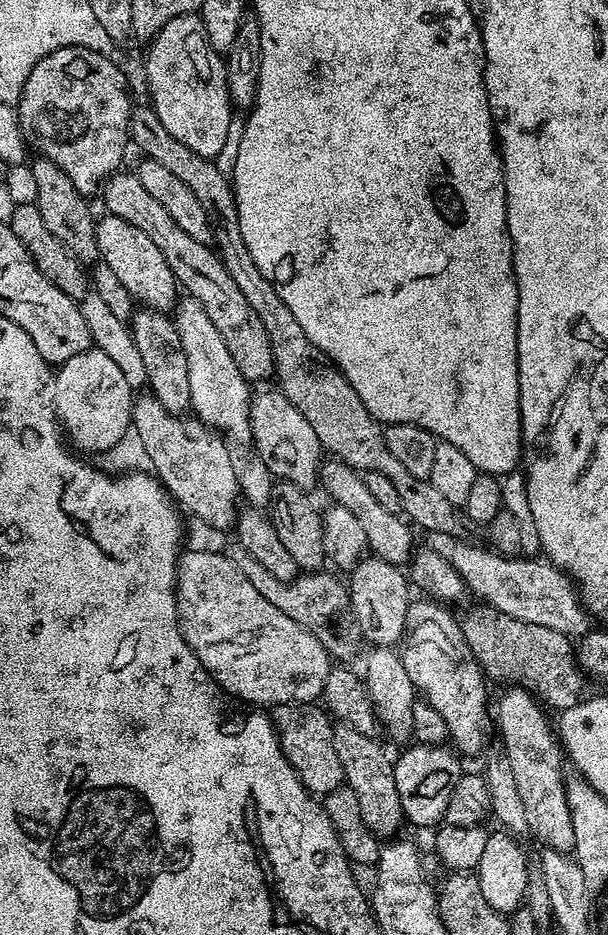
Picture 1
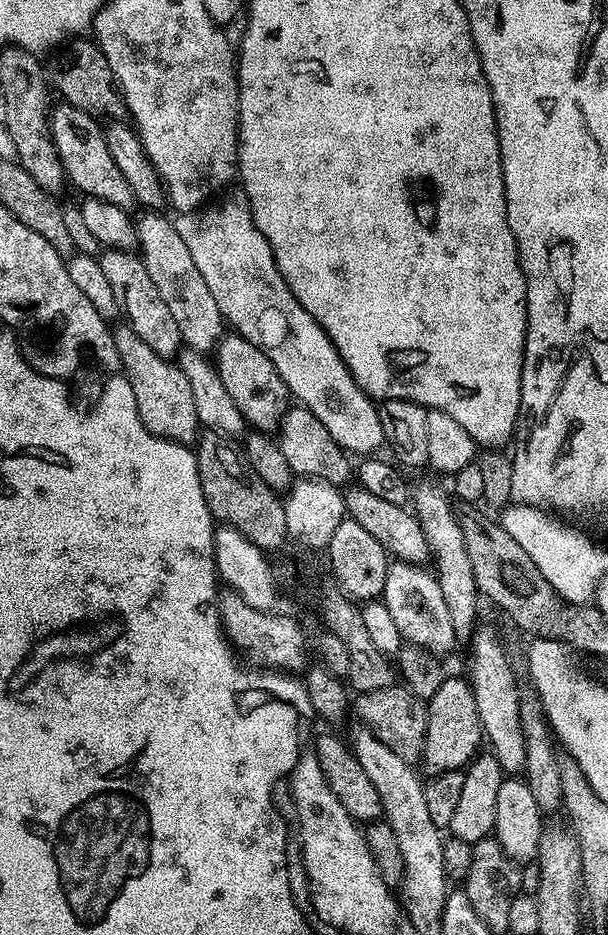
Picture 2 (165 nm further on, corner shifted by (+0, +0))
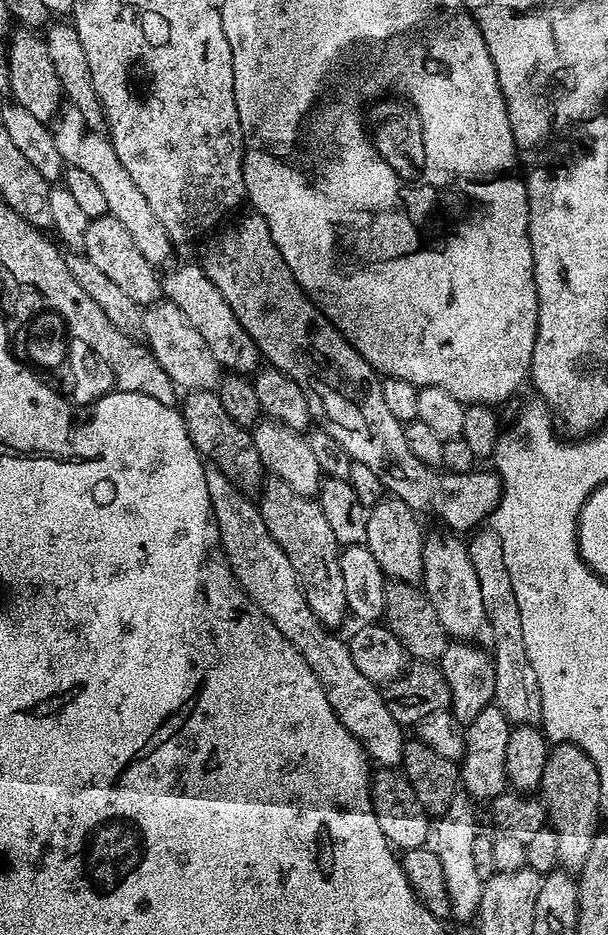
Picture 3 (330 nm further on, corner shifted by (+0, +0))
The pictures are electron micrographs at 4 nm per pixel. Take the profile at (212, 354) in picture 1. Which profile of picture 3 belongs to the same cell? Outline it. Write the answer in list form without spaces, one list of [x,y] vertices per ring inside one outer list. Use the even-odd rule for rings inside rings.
[[[69,107],[67,111],[64,117],[63,115],[59,117],[60,125],[55,125],[54,128],[58,154],[62,154],[65,165],[93,176],[106,198],[108,215],[118,218],[118,222],[126,226],[130,238],[134,238],[138,251],[142,253],[142,258],[146,258],[146,262],[154,266],[161,266],[160,264],[164,263],[167,265],[169,263],[167,260],[172,256],[174,242],[166,234],[166,226],[162,226],[154,210],[150,210],[150,202],[146,202],[146,197],[142,195],[142,190],[138,190],[134,178],[130,178],[126,166],[118,162],[118,154],[114,154],[111,139],[103,131],[88,128],[86,118],[82,118],[82,114],[78,114],[76,108]]]

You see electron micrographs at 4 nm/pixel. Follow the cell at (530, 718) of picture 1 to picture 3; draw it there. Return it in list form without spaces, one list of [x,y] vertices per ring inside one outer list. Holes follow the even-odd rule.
[[[429,533],[424,539],[423,572],[420,579],[422,590],[437,611],[438,622],[451,639],[471,642],[477,647],[491,647],[493,634],[489,619],[486,618],[478,574],[470,562],[467,545],[455,535],[441,533],[432,535]]]

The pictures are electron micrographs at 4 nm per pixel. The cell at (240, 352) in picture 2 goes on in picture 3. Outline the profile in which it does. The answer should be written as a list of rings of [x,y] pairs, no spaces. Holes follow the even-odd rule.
[[[199,263],[180,264],[177,268],[171,268],[169,267],[167,269],[169,272],[163,273],[162,276],[163,299],[176,304],[186,314],[188,323],[202,334],[203,341],[209,346],[221,369],[232,374],[255,373],[262,364],[260,348],[254,342],[254,338],[246,334],[234,310],[230,310],[230,302],[222,298],[222,290],[218,290],[218,286],[210,282],[210,278]]]

